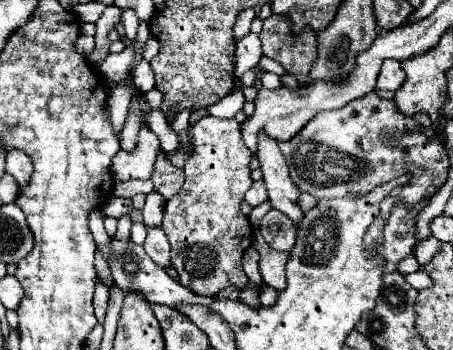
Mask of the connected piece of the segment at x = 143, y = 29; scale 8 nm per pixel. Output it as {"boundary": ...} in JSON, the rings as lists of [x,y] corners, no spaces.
{"boundary":[[[140,22],[140,28],[138,28],[138,44],[136,44],[136,64],[142,60],[140,58],[140,54],[142,54],[142,46],[144,46],[144,42],[148,40],[148,36],[150,36],[150,26],[148,24],[144,24],[144,22]]]}

